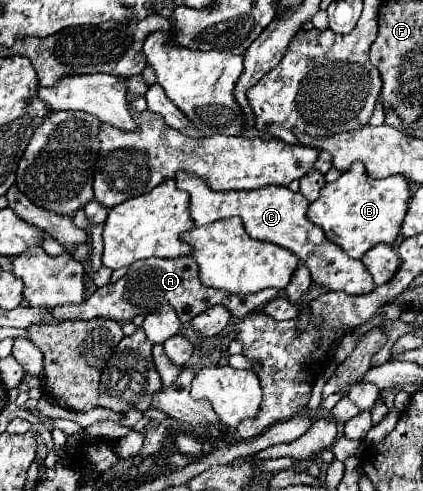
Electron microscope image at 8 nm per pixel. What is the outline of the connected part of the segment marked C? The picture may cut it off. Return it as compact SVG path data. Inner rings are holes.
M178 172L176 186L190 194L188 210L196 226L204 226L220 218L240 216L244 222L244 230L250 238L282 246L294 252L300 260L304 260L316 284L328 286L330 290L342 290L352 296L368 294L376 288L364 264L360 260L350 258L342 248L328 242L322 228L318 228L306 218L308 200L300 192L292 192L286 186L266 186L250 192L214 192L212 188L206 188L204 180L198 180L198 176L190 176L190 172Z

